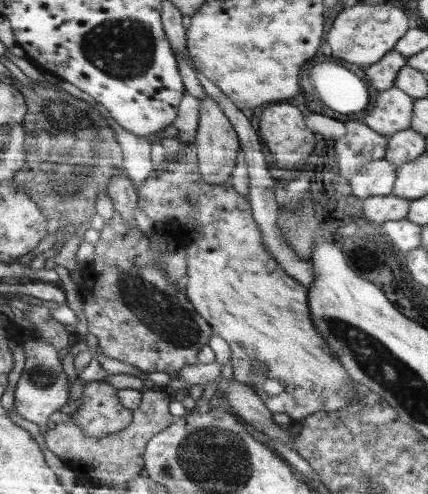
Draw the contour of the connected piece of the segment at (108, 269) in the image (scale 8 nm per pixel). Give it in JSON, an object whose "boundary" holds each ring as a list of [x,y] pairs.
{"boundary":[[[123,222],[105,225],[93,245],[95,260],[79,271],[79,289],[89,332],[97,337],[99,351],[109,358],[128,362],[145,373],[166,372],[177,378],[183,368],[197,364],[201,348],[209,343],[210,324],[195,310],[188,296],[185,296],[185,290],[173,288],[167,282],[167,276],[153,266],[157,256],[151,254],[149,240],[141,236],[137,225],[133,228]]]}

